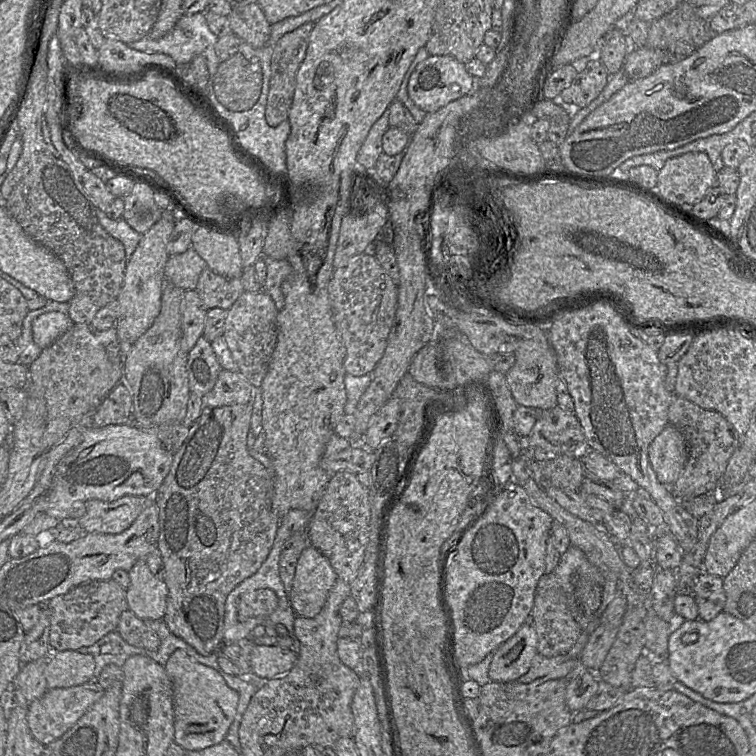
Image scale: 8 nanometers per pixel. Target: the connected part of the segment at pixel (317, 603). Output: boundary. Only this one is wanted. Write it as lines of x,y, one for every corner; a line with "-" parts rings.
312,545
306,547
297,561
289,593
296,616
315,617
323,608
337,578
328,558

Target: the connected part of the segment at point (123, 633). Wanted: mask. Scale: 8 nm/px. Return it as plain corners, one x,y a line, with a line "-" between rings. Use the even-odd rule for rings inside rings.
129,609
121,614
116,631
131,646
151,652
157,651
160,646
160,639
155,631

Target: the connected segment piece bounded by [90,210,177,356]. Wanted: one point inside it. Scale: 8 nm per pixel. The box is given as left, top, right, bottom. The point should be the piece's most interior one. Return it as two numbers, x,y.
134,311

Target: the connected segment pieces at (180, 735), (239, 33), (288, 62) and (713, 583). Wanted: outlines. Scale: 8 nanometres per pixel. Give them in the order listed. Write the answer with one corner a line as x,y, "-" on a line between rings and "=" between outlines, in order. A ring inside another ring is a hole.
176,650
164,667
173,687
174,743
185,751
194,751
225,740
236,715
238,692
226,684
220,672
197,662
183,650
=
258,3
234,8
227,17
231,32
253,48
262,48
268,42
271,24
=
313,22
306,23
294,31
285,34
274,46
271,60
270,88
265,111
265,119
270,127
277,127
288,119
296,87
296,75
305,58
314,24
=
702,572
692,589
692,595
698,606
698,618
709,621
723,611
725,591
723,578

